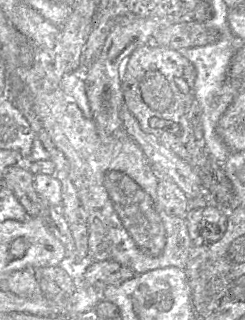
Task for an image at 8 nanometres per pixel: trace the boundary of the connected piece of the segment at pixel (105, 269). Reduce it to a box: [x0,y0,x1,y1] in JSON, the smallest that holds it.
[82,261,136,287]

